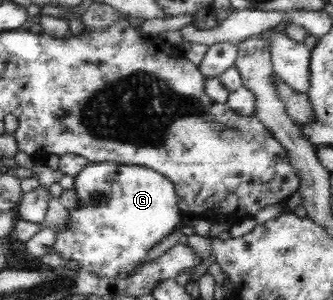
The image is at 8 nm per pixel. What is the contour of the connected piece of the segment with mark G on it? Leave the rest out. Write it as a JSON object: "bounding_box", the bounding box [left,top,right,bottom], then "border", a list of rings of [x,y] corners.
{"bounding_box":[53,162,180,278],"border":[[[114,162],[90,163],[75,177],[74,187],[79,203],[74,211],[68,211],[66,223],[56,232],[53,251],[95,277],[130,278],[142,266],[146,252],[180,226],[176,190],[168,178],[154,170]]]}

